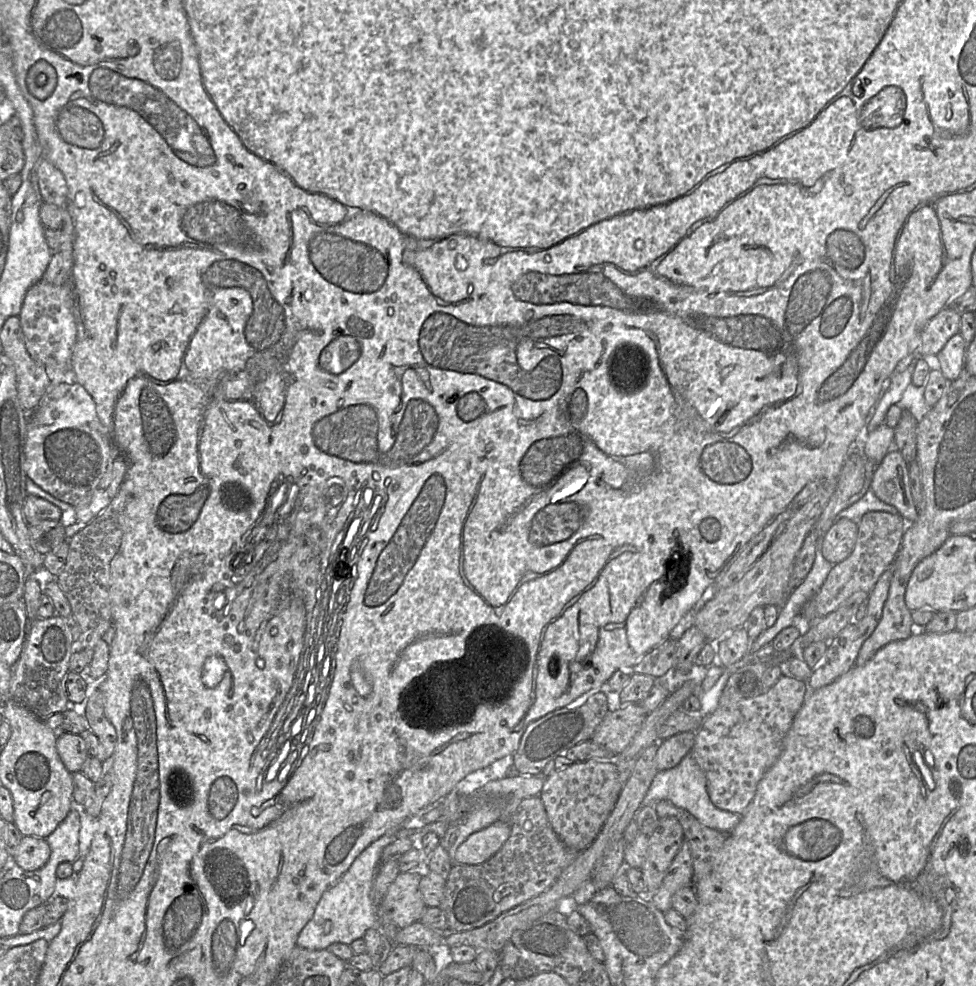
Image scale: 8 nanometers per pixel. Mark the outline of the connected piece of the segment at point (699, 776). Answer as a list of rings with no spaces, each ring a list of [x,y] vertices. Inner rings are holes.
[[[690,752],[677,766],[657,771],[641,806],[654,806],[659,818],[676,817],[679,809],[684,809],[701,824],[723,833],[729,833],[741,820],[741,814],[719,809],[712,803],[707,792],[706,776]]]

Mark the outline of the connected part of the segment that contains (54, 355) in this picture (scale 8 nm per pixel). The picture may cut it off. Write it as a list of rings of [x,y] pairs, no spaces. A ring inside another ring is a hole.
[[[70,279],[60,285],[40,280],[31,286],[24,296],[19,318],[25,345],[32,358],[41,363],[45,369],[72,372],[72,354],[77,336],[73,305]]]

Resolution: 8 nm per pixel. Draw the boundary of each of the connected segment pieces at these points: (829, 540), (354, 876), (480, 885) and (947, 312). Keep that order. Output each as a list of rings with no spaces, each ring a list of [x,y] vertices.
[[[835,518],[824,534],[821,551],[827,561],[837,564],[852,552],[857,539],[857,524],[848,518]]]
[[[403,826],[394,829],[366,847],[353,861],[348,870],[340,877],[340,879],[330,888],[324,891],[319,902],[316,905],[312,918],[299,932],[297,945],[307,949],[327,949],[327,947],[335,942],[341,942],[350,945],[355,939],[362,938],[367,929],[371,927],[379,927],[377,919],[377,909],[372,899],[372,885],[374,877],[377,873],[378,866],[381,861],[381,852],[383,848],[393,842],[398,836],[398,830],[402,830]]]
[[[540,796],[521,800],[510,822],[511,833],[503,846],[487,861],[477,864],[454,864],[446,879],[439,908],[447,918],[451,931],[468,931],[493,921],[502,913],[536,897],[547,890],[578,856],[569,849],[553,830]]]
[[[950,307],[943,308],[923,328],[920,346],[915,354],[918,357],[937,355],[948,340],[959,333],[960,323],[960,314]]]

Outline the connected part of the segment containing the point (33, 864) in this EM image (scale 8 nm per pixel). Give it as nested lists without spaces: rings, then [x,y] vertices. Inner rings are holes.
[[[23,836],[13,858],[23,870],[35,871],[48,862],[50,855],[51,849],[46,839]]]

